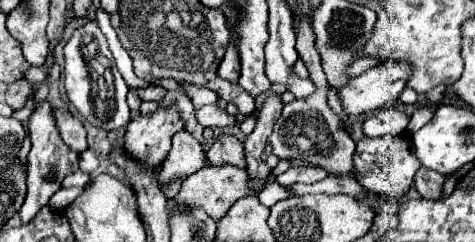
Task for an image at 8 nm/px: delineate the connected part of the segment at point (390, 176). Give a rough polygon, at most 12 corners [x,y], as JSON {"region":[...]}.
{"region":[[410,137],[356,141],[356,179],[402,197],[420,169]]}

